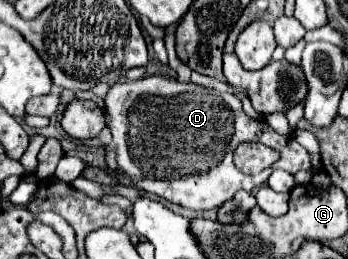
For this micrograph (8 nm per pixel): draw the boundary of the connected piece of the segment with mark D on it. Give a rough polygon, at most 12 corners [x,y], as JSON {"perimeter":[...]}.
{"perimeter":[[168,76],[114,84],[108,168],[196,212],[312,166],[240,98]]}

